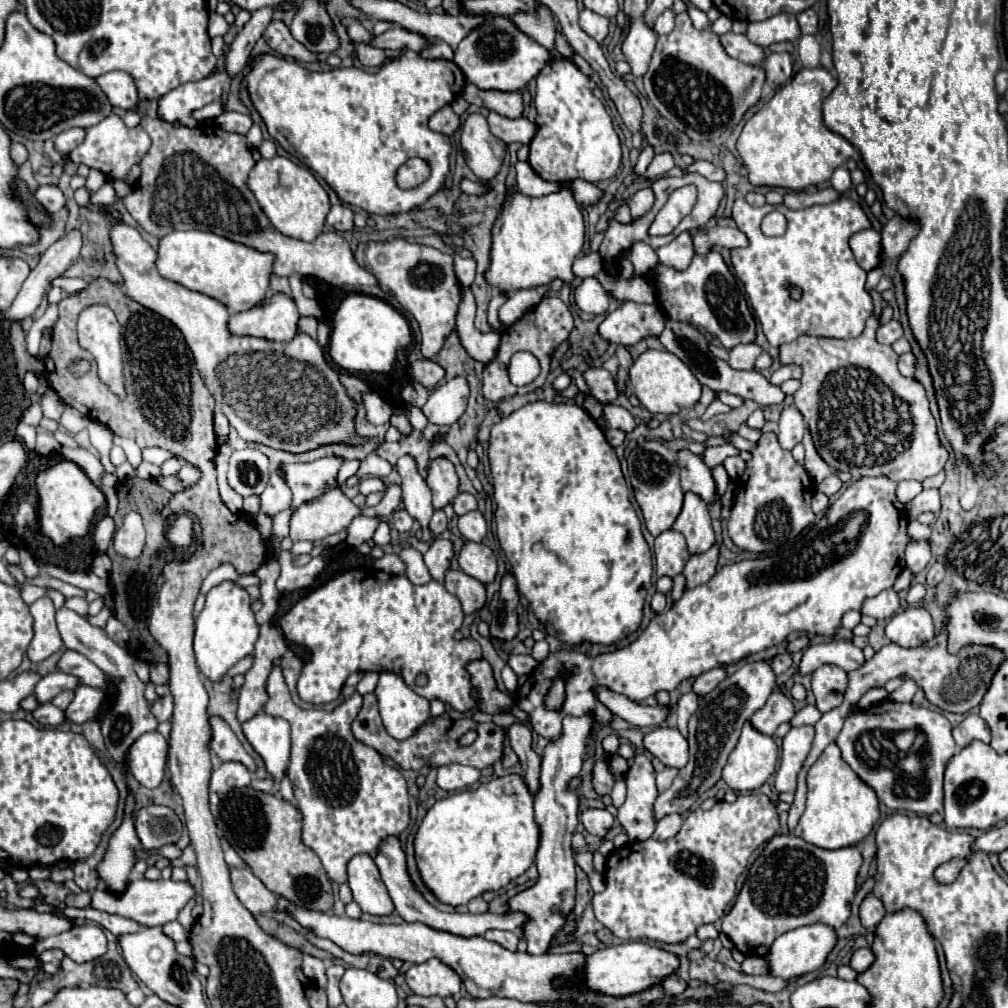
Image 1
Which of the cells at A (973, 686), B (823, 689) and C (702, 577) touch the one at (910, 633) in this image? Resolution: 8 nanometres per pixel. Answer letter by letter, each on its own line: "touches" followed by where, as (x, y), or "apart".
A: touches (912, 647)
B: apart
C: apart

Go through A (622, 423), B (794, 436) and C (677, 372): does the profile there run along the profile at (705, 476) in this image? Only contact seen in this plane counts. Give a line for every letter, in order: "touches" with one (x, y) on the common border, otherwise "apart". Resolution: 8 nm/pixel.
A: apart
B: apart
C: apart

